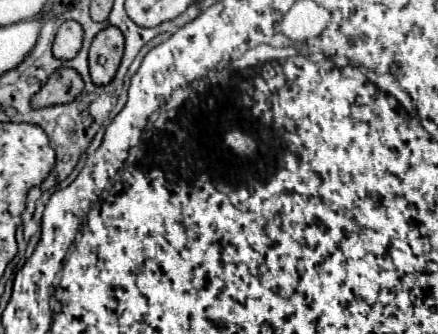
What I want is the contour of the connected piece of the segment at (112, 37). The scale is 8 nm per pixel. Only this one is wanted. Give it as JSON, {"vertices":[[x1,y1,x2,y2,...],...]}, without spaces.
{"vertices":[[108,26,96,34,90,46,90,76,94,84,104,86,114,78,122,62,124,42,124,34,116,26]]}

